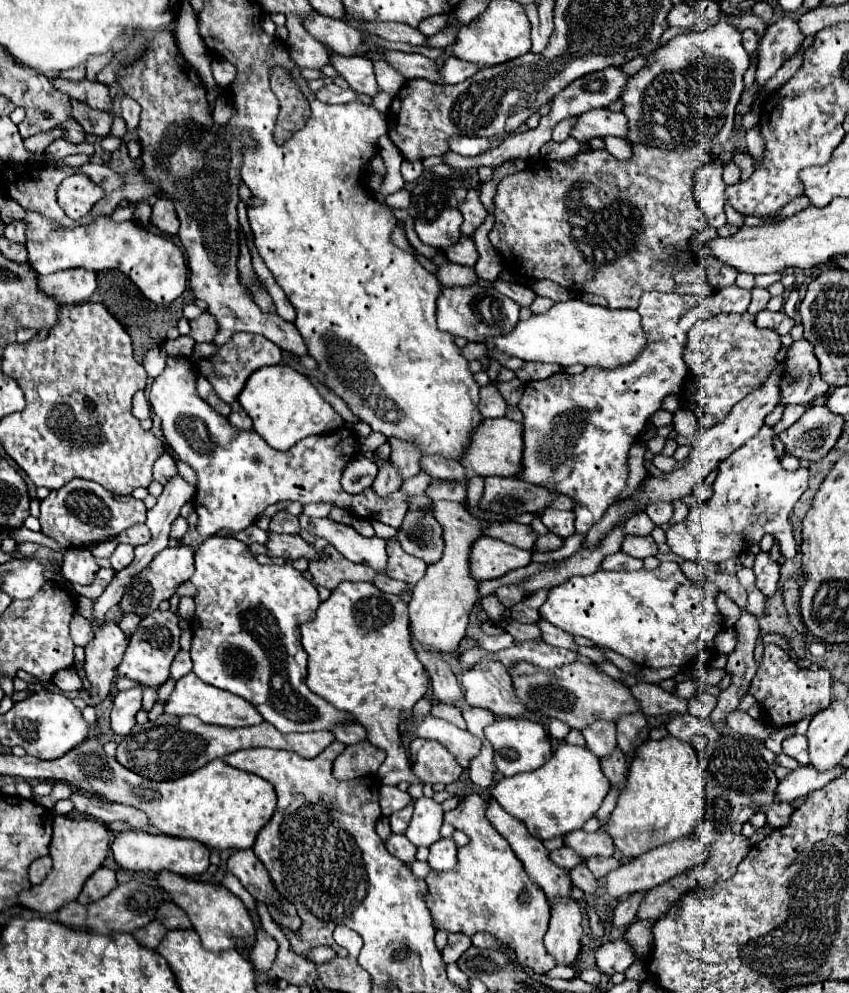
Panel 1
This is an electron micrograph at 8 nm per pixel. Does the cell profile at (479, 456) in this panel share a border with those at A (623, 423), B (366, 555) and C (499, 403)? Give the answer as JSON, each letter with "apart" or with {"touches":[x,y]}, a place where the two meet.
{"A":{"touches":[523,450]},"B":"apart","C":{"touches":[494,417]}}

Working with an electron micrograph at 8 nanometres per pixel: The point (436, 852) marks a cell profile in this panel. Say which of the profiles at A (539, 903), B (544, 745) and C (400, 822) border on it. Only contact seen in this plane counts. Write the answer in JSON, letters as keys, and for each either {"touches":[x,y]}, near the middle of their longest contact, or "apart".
{"A":{"touches":[448,870]},"B":"apart","C":"apart"}

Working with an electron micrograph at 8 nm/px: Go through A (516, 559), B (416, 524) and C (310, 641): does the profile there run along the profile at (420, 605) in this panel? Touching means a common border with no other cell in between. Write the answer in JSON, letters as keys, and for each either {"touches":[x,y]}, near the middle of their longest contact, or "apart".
{"A":{"touches":[468,560]},"B":{"touches":[442,537]},"C":{"touches":[408,624]}}

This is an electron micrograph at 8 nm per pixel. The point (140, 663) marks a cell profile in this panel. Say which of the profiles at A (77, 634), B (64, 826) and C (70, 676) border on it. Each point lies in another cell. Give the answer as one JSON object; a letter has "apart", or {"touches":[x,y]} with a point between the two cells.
{"A":"apart","B":"apart","C":"apart"}

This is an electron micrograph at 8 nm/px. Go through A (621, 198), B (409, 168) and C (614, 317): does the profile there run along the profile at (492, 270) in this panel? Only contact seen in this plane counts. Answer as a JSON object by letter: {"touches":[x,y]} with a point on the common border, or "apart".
{"A":{"touches":[491,242]},"B":"apart","C":"apart"}

